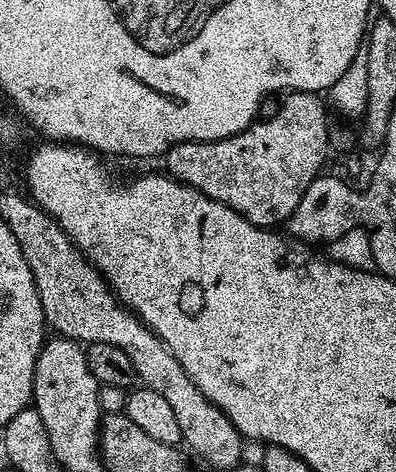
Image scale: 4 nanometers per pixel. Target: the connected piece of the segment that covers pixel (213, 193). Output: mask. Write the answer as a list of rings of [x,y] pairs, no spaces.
[[[292,90],[278,95],[272,101],[274,104],[270,103],[264,109],[263,115],[239,134],[222,140],[188,140],[173,145],[164,153],[164,171],[174,180],[207,194],[207,198],[223,202],[223,206],[245,216],[247,222],[251,222],[255,227],[276,229],[291,218],[303,198],[304,191],[317,176],[322,175],[324,168],[321,167],[324,166],[325,155],[329,152],[329,120],[325,117],[326,101],[321,99],[320,95],[312,92]]]

